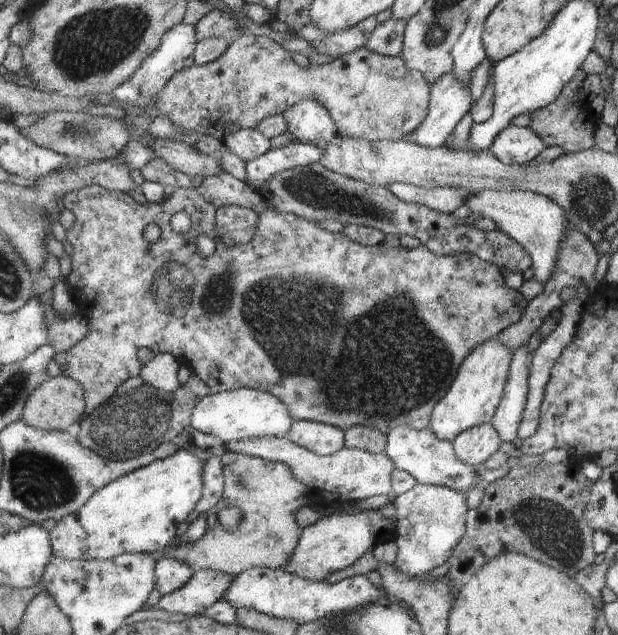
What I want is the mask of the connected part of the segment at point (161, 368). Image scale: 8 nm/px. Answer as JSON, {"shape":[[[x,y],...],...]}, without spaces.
{"shape":[[[159,353],[153,361],[145,364],[142,375],[147,383],[173,394],[181,387],[181,366],[181,359],[173,353]]]}

